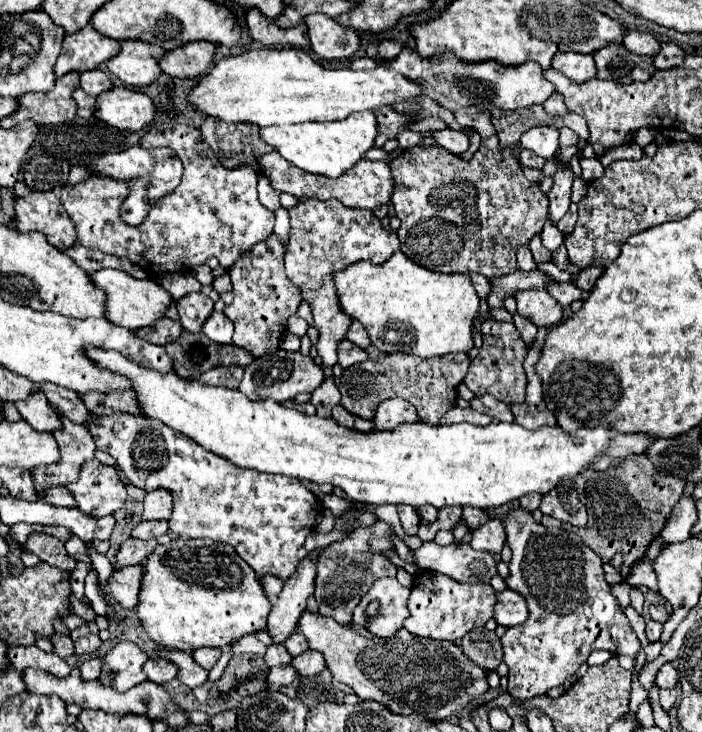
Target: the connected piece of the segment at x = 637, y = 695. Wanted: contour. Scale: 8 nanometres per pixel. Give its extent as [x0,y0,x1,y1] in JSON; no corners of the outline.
[629,670,648,713]

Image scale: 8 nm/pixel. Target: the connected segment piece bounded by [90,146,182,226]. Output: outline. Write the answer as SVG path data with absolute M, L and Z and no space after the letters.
M132 146L122 152L104 154L96 160L92 160L90 166L94 168L96 174L114 176L114 178L130 182L130 196L126 198L126 202L122 206L122 220L132 226L138 226L144 220L144 216L148 214L150 206L158 198L162 198L166 192L172 192L180 184L180 178L182 178L182 162L170 148Z

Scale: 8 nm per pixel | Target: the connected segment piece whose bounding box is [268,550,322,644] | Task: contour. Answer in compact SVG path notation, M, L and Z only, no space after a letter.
M318 550L316 556L306 554L300 560L298 570L290 576L290 580L284 582L278 602L272 606L268 616L268 634L276 644L284 642L296 630L302 614L306 612L306 602L314 594L314 578L320 552L322 550Z

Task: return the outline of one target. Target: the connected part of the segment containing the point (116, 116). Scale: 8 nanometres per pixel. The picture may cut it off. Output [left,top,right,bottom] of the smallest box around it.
[94,86,156,132]

